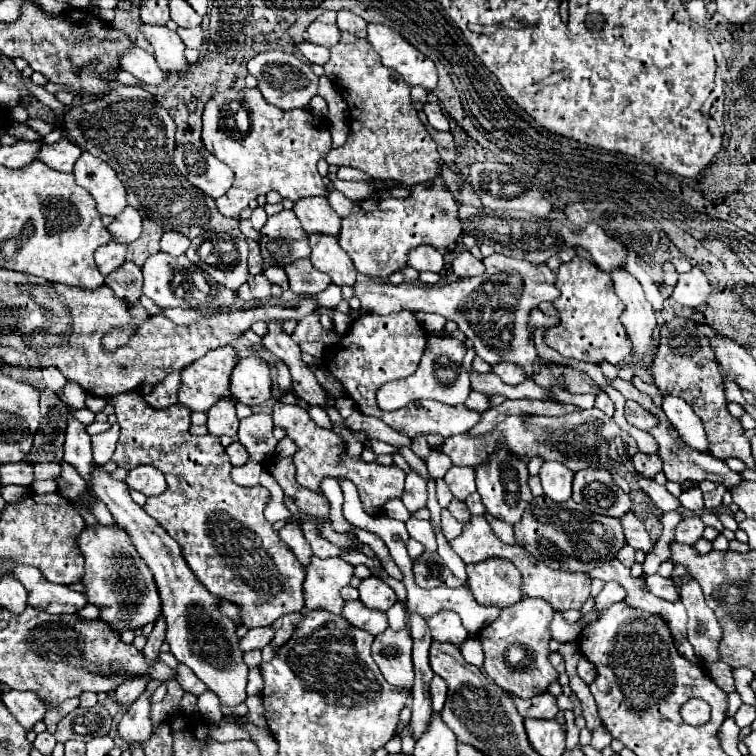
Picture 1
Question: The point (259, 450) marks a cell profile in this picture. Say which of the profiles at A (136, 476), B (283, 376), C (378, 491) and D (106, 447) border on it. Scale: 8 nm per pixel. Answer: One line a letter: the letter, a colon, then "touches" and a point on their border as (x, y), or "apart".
A: apart
B: apart
C: touches (272, 418)
D: apart

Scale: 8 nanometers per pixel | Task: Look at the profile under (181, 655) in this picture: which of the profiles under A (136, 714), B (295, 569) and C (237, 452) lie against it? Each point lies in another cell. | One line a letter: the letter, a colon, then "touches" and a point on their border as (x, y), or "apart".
A: apart
B: touches (181, 553)
C: apart

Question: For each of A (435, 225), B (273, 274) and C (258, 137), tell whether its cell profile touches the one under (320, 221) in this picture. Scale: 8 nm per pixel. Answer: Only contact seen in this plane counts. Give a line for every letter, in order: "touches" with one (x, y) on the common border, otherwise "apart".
A: touches (340, 227)
B: apart
C: touches (310, 196)

